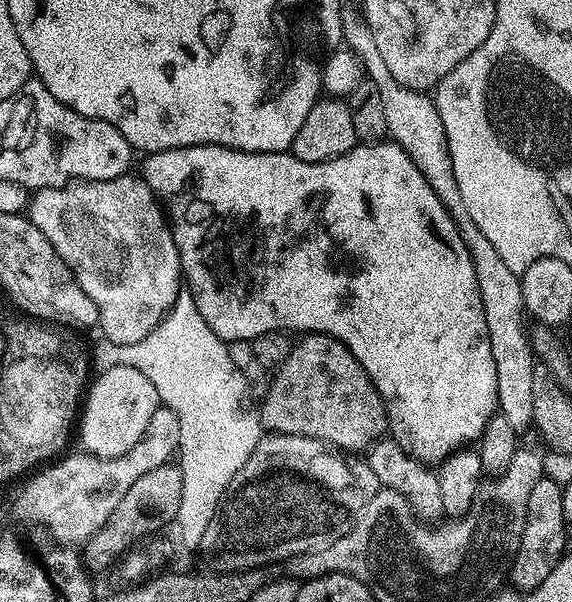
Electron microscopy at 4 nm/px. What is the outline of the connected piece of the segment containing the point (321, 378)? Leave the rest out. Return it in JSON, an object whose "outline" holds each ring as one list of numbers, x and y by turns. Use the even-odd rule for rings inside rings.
{"outline":[[305,333,302,334,292,344,291,353,285,359,283,365,274,370,271,386,267,389,267,394,263,397,263,406,258,406,257,412,259,422,263,424,264,430,268,434,284,433,285,435,301,435,302,437,318,437,340,451,346,451,351,455,359,455,371,448,376,441,380,440,388,432,387,408,381,399,381,395,377,391,377,387,373,387,373,383,369,379,369,375,365,371,365,367,361,367,361,363,357,363,357,359,353,355,353,351,349,351,349,347,345,343,341,343,335,337,330,337,328,333]]}

